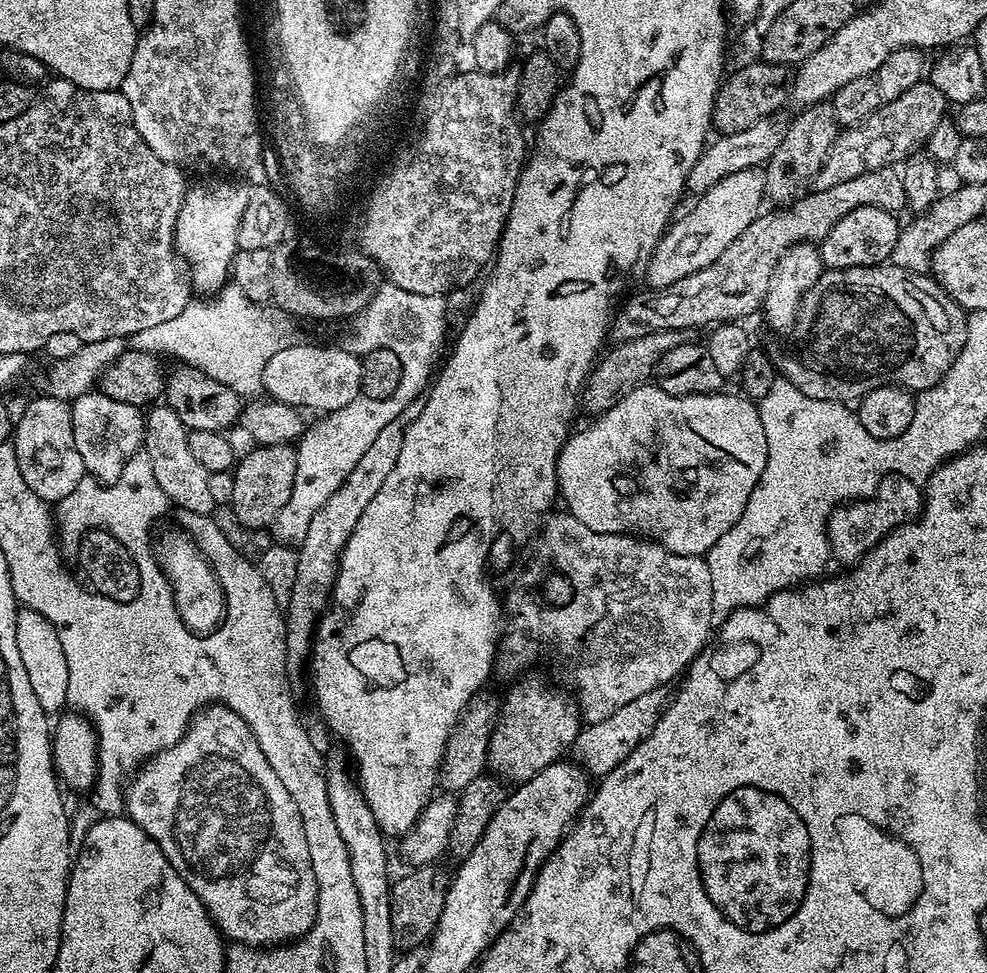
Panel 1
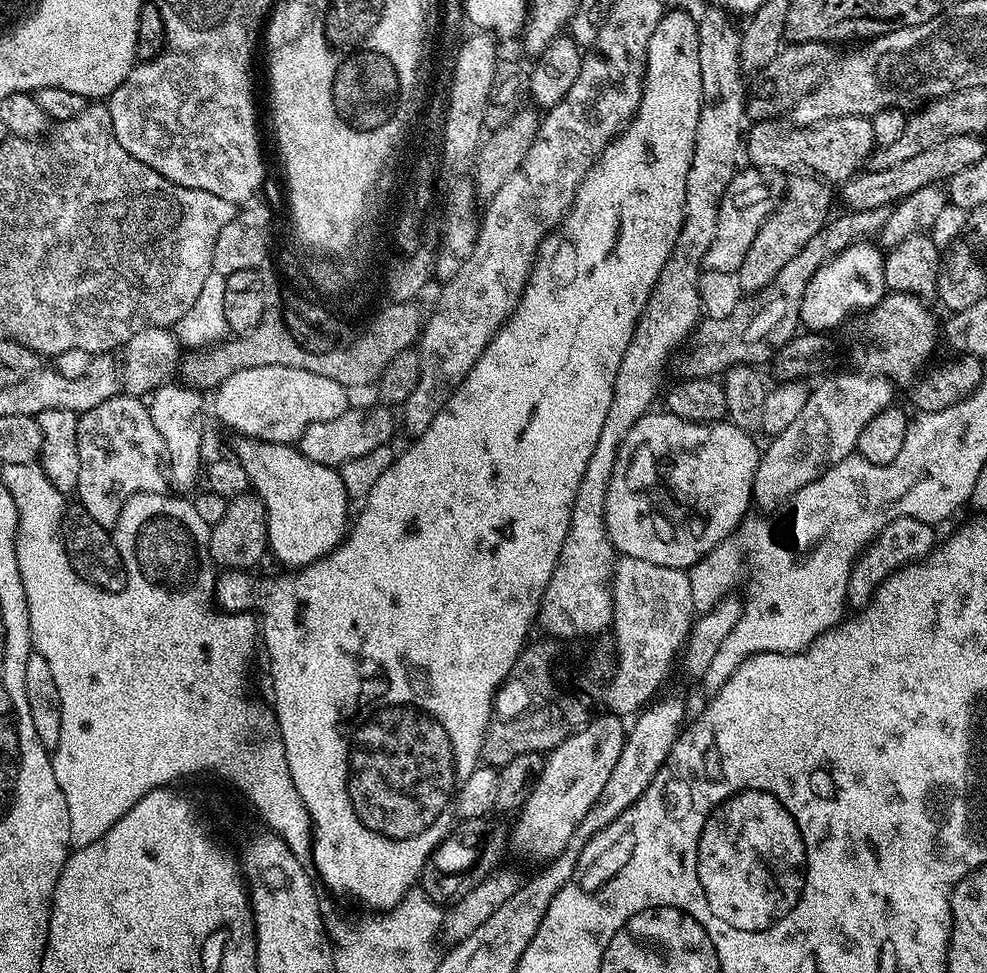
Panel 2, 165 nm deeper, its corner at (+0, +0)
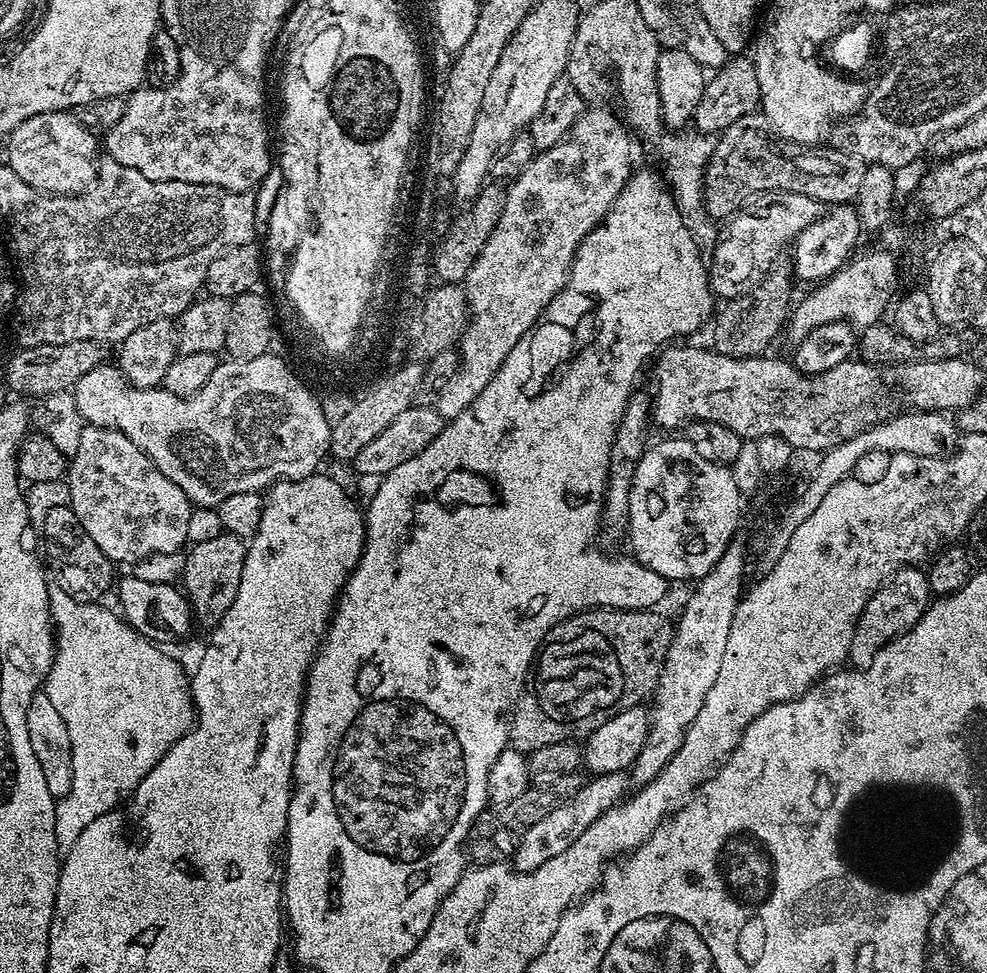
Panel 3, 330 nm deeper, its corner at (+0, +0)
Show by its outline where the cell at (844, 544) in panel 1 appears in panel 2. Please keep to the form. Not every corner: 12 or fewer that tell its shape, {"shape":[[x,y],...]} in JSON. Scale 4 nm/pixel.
{"shape":[[914,516],[892,520],[852,565],[847,607],[863,610],[878,585],[938,543]]}

